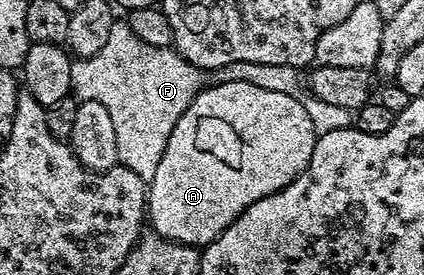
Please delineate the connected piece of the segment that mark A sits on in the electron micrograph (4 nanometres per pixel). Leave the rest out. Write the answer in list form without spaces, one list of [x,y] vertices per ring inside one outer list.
[[[217,82],[206,86],[183,110],[159,166],[155,178],[147,181],[147,220],[157,235],[177,244],[204,246],[210,244],[231,222],[243,214],[259,198],[267,198],[283,190],[311,162],[311,150],[315,150],[318,135],[311,126],[311,117],[300,99],[275,90],[262,90],[251,82]]]

